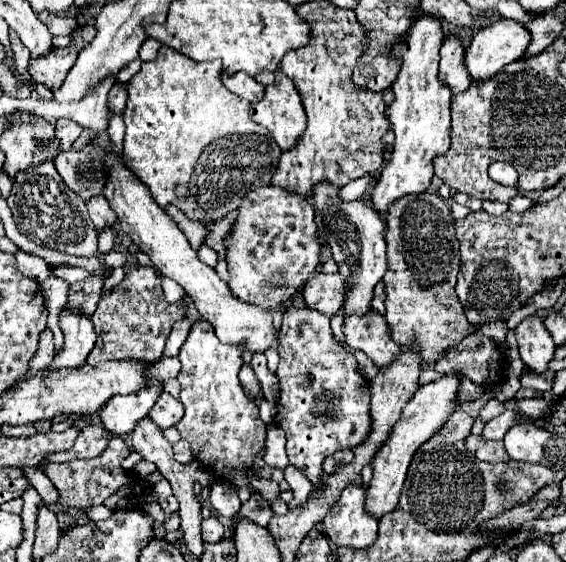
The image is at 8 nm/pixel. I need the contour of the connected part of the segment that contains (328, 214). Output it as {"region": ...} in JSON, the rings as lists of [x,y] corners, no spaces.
{"region":[[[316,184],[314,192],[310,192],[310,198],[316,206],[316,210],[322,214],[324,220],[324,238],[332,250],[334,260],[338,262],[340,274],[348,278],[350,292],[344,304],[344,316],[348,314],[364,314],[370,310],[372,290],[382,280],[386,272],[386,242],[384,242],[384,230],[386,224],[374,208],[368,206],[364,198],[346,202],[340,198],[340,188],[334,188],[334,184]]]}

